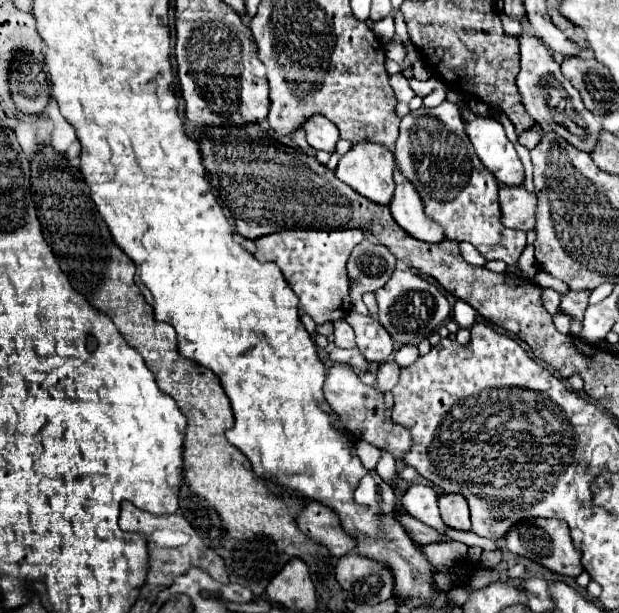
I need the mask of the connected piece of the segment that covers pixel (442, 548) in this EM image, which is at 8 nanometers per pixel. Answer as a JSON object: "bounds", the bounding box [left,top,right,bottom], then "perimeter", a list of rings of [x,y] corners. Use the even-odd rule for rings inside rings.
{"bounds":[424,541,468,571],"perimeter":[[[442,541],[442,543],[424,545],[426,557],[430,557],[430,563],[434,567],[438,567],[440,571],[448,571],[454,561],[464,559],[466,551],[468,551],[468,547],[464,543],[458,543],[458,541],[446,541],[446,543]]]}

